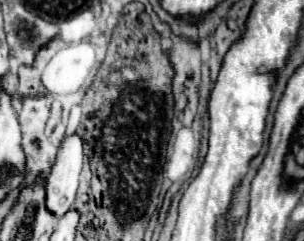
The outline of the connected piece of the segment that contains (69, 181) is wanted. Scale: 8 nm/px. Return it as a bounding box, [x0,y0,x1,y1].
[47,133,83,217]

